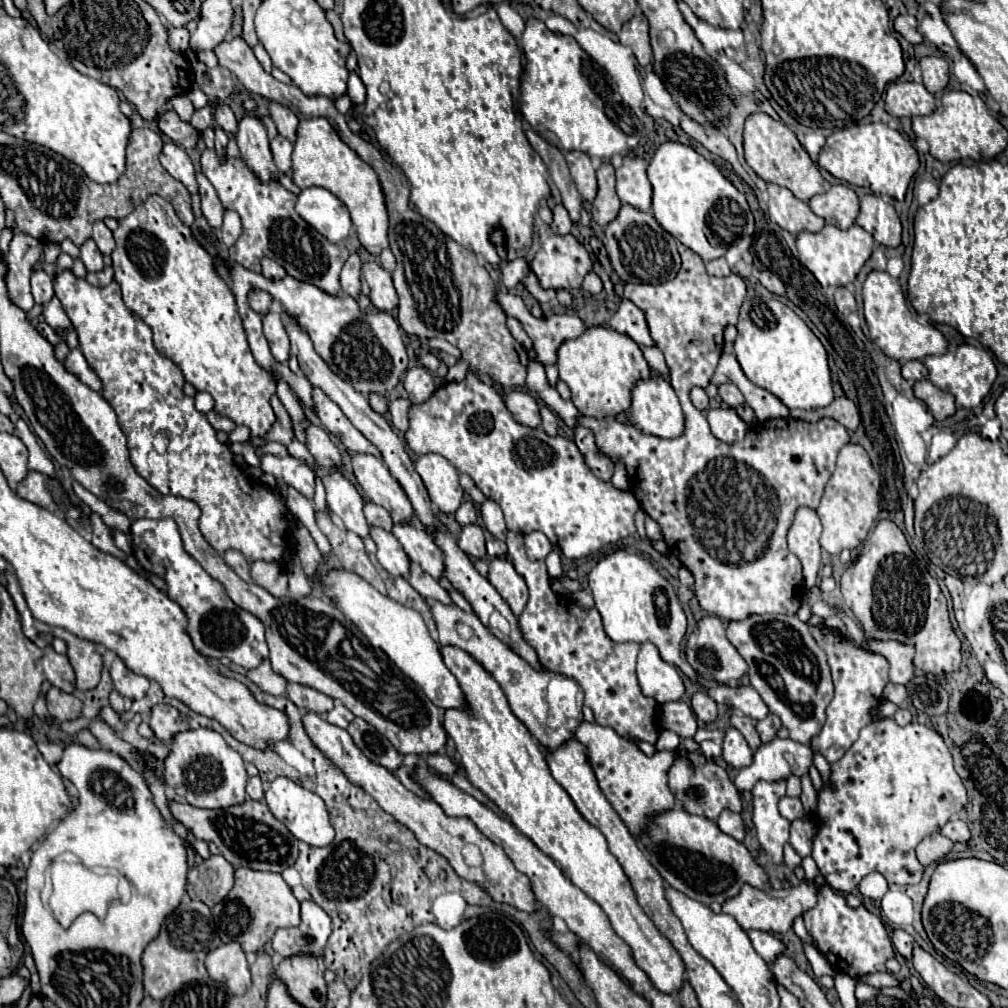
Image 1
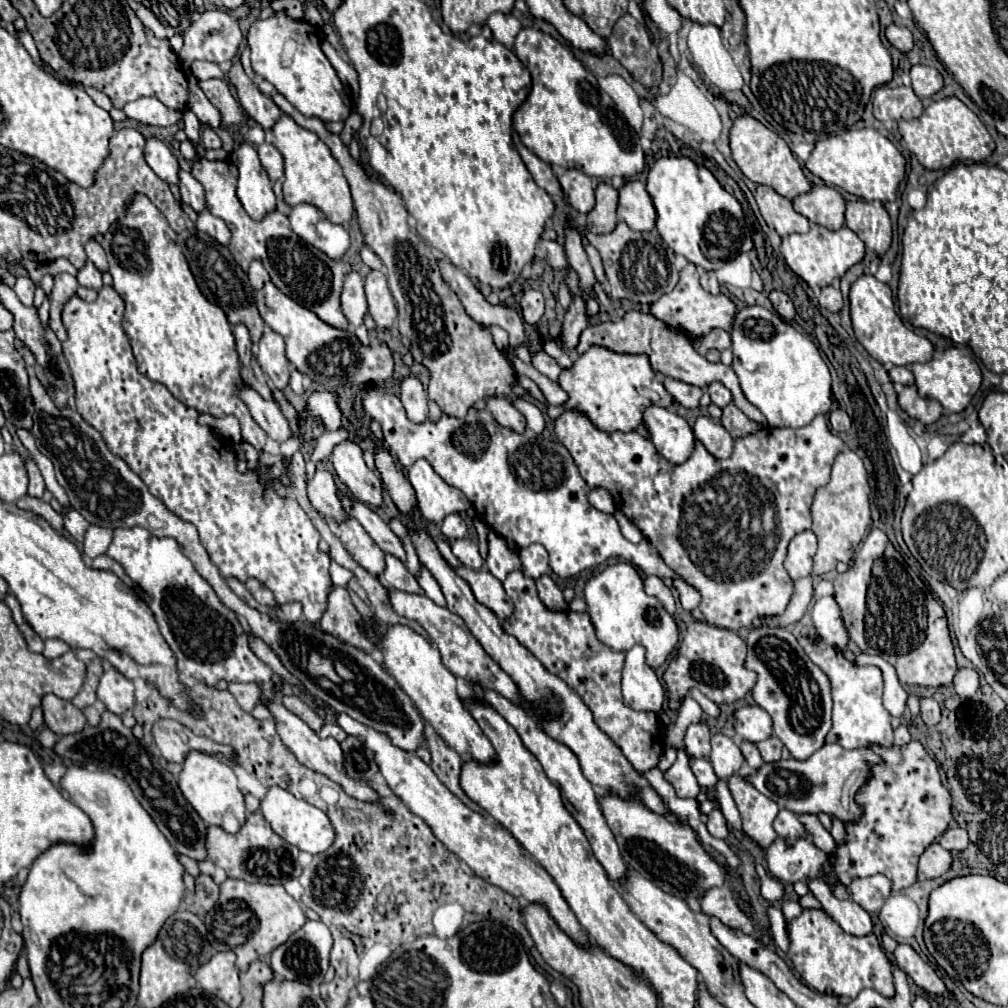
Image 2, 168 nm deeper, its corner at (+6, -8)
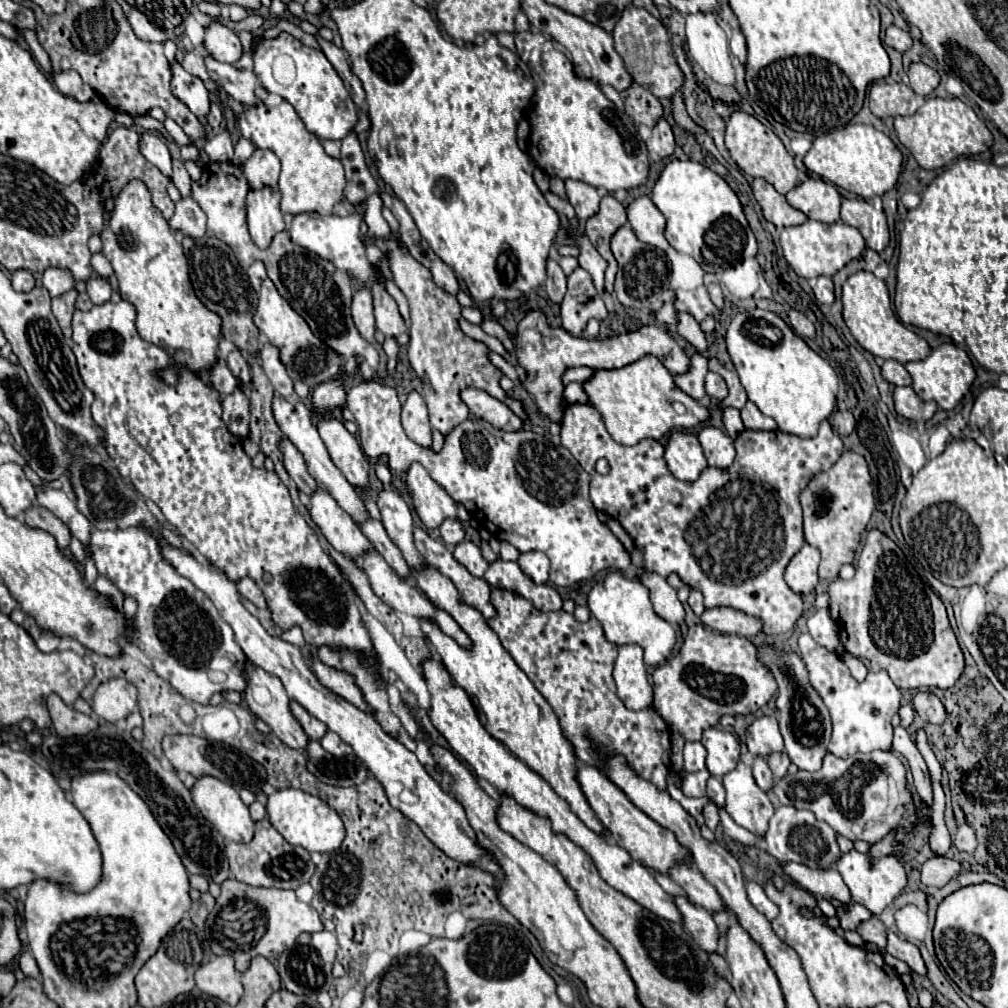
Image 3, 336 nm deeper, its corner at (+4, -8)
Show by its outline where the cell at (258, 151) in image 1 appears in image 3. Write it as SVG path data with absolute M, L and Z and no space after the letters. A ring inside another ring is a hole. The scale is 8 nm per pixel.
M272 188L250 190L246 196L248 232L258 248L268 248L270 240L286 230L280 212L280 192Z

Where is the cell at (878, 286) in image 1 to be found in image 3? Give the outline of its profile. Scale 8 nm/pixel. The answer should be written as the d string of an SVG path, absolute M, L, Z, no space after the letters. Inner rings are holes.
M860 270L848 276L848 280L842 286L842 314L856 342L874 356L880 356L884 360L892 358L898 362L910 362L910 360L922 360L930 354L928 342L898 322L898 318L892 312L892 304L884 280L878 280L872 272Z

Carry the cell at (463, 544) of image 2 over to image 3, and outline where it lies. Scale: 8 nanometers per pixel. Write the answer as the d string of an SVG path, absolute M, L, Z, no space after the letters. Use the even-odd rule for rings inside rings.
M460 542L454 548L454 558L476 578L482 578L488 568L488 562L482 558L480 548L474 542Z

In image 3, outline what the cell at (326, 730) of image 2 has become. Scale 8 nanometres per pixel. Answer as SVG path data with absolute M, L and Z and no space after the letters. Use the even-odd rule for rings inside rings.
M326 732L326 736L320 740L320 744L322 744L322 748L324 748L326 752L330 752L330 754L334 754L334 756L346 756L346 754L352 752L352 748L350 748L348 744L344 744L344 742L340 740L340 736L334 734L334 732Z

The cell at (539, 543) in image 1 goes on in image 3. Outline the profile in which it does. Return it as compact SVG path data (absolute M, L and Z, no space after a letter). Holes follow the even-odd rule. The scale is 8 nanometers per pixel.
M526 552L526 554L520 554L518 566L520 566L522 572L526 572L526 576L530 576L530 580L534 580L536 584L546 584L546 582L548 582L550 560L548 560L548 556L546 556L544 552Z

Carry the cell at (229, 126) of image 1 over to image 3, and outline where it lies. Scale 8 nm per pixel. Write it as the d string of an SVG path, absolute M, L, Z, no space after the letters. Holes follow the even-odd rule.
M178 62L172 64L170 92L174 98L186 104L190 112L196 114L198 118L206 118L206 114L210 112L210 98L208 98L206 86L202 84L202 80L188 74Z

